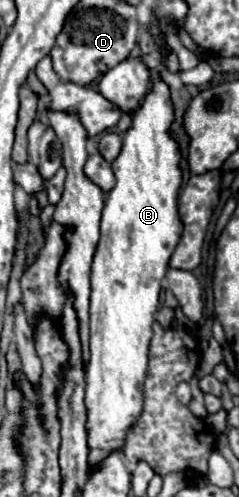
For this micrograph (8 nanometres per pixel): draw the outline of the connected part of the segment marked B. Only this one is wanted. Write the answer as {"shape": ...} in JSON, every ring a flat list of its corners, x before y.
{"shape":[[156,72,142,106,132,112,132,126,124,134,124,146,112,162,116,184,104,202,100,242,92,264,90,358,84,398,88,406,90,466,96,466,112,450,122,448,126,432,142,410,142,386,148,368,154,312,160,304,162,280,170,256,184,230,178,216,182,152,180,142,170,132,172,124,174,106,170,88]]}

